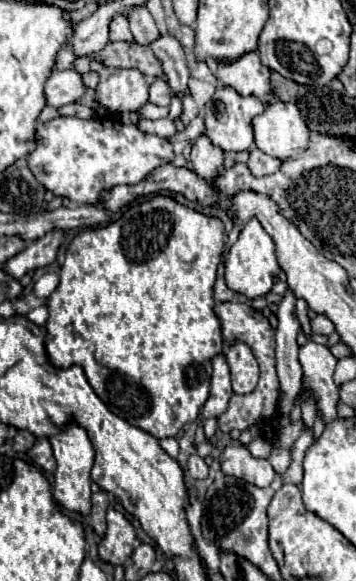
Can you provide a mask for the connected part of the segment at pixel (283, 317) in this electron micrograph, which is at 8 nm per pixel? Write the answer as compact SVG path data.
M288 288L278 304L278 328L276 328L276 370L280 378L280 414L290 414L294 398L300 392L302 366L298 362L296 336L300 330L300 320L296 316L296 294Z

